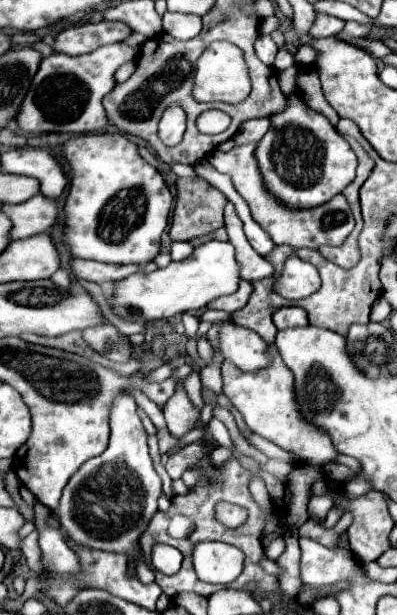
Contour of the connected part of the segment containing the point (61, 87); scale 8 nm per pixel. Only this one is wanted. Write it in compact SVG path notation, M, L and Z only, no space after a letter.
M124 43L104 45L86 55L64 55L54 53L42 59L40 69L32 77L28 95L20 105L16 123L24 133L98 133L108 129L108 119L102 107L102 97L116 85L114 71L126 63L134 61L136 49Z

